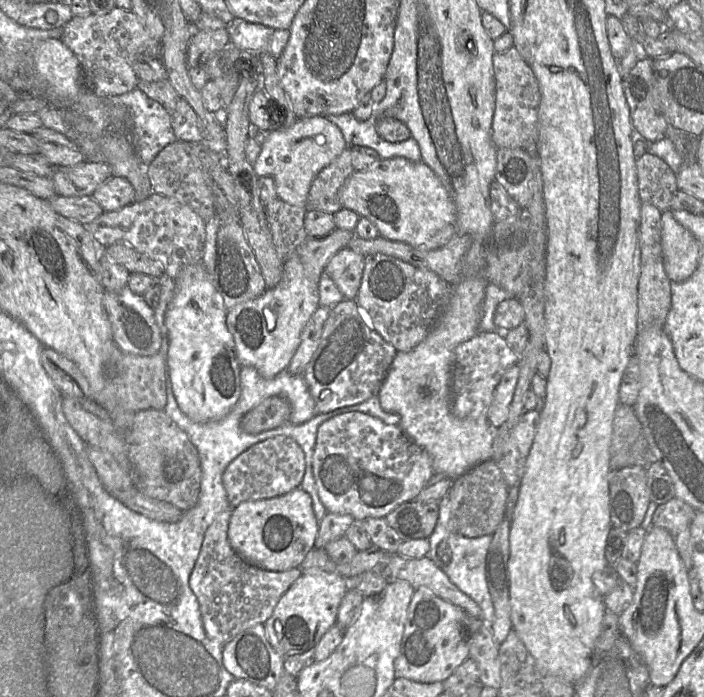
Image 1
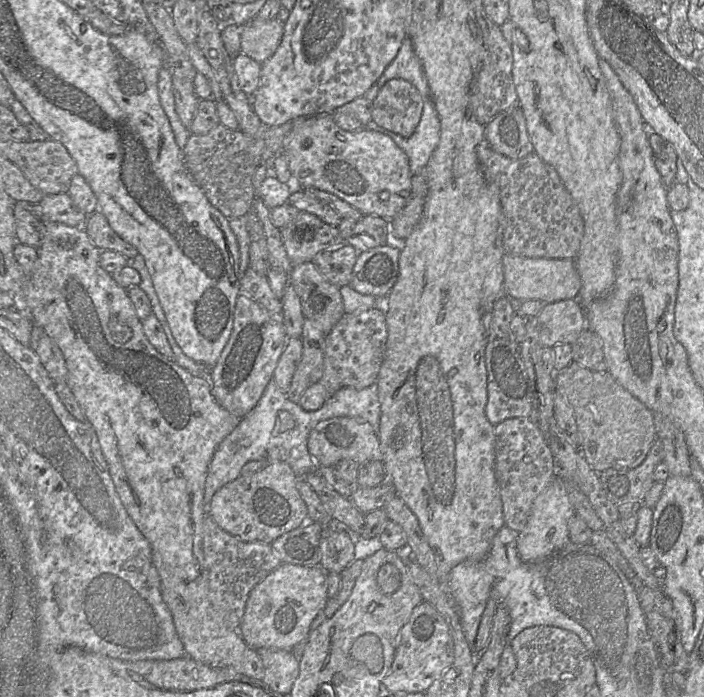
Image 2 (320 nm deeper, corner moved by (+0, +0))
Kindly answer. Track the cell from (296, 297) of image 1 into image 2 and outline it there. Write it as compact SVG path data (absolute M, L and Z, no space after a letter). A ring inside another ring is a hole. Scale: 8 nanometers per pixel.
M240 294L236 300L232 333L208 377L217 403L239 419L246 416L273 379L274 370L287 341L283 315L270 315L256 301Z

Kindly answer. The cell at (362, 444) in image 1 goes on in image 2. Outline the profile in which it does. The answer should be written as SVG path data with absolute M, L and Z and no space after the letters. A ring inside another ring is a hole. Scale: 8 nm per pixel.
M337 417L320 421L309 433L309 454L317 466L334 467L341 460L352 460L357 464L377 460L382 462L382 453L377 434L364 421L351 417Z

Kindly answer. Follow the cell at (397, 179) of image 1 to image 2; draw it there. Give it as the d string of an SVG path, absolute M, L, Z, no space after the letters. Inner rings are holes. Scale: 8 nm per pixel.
M317 114L304 118L297 118L291 121L296 121L292 127L289 135L284 140L284 149L282 153L287 157L289 169L292 173L292 176L298 180L298 183L301 187L315 187L320 190L332 193L342 200L346 201L360 212L363 215L378 215L385 219L393 219L405 206L412 190L412 173L410 170L409 159L406 153L395 143L395 141L388 135L376 132L366 127L358 131L345 131L337 126L333 119L333 115L330 114Z

